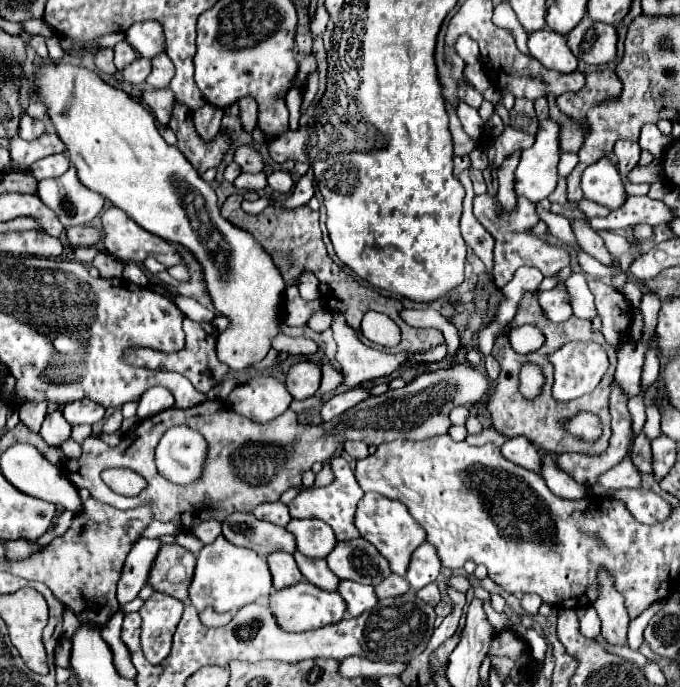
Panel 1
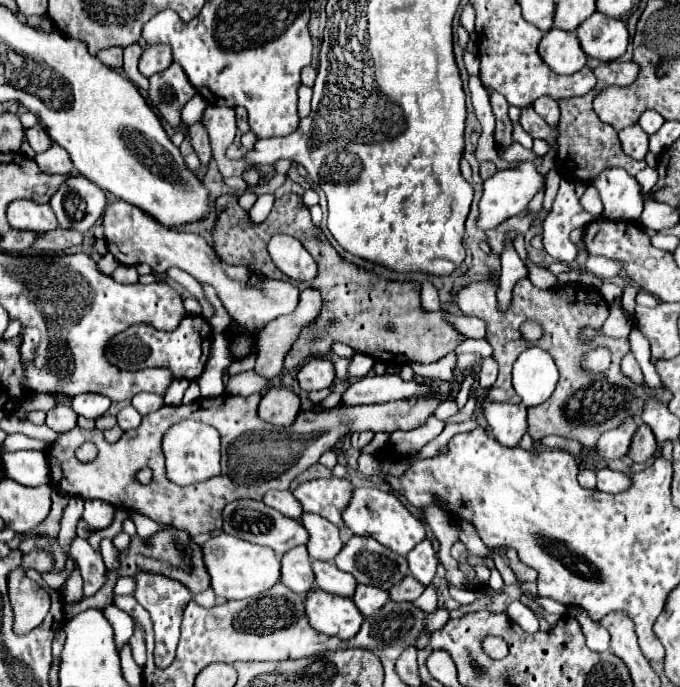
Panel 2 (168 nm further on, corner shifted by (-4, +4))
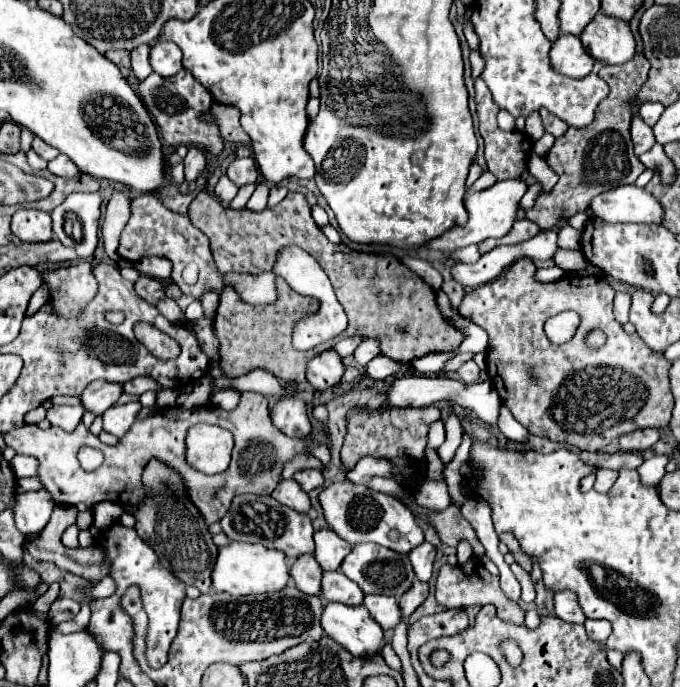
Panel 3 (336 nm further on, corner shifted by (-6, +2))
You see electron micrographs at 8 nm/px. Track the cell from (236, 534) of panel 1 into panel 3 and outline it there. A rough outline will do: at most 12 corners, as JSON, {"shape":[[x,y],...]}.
{"shape":[[237,495],[221,519],[231,541],[289,559],[313,553],[313,525],[271,495]]}

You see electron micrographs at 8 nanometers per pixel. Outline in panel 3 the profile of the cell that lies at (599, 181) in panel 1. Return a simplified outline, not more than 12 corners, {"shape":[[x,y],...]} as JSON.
{"shape":[[637,185],[597,195],[593,217],[609,223],[663,221],[661,203]]}

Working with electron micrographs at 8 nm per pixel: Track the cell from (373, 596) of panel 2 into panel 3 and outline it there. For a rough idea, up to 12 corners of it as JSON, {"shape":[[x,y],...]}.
{"shape":[[365,595],[371,617],[391,631],[401,623],[395,597]]}

